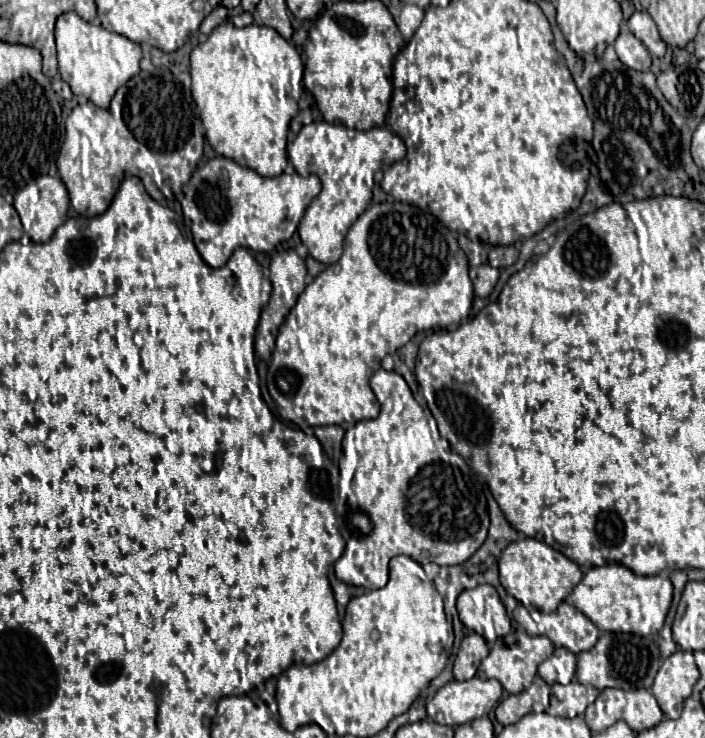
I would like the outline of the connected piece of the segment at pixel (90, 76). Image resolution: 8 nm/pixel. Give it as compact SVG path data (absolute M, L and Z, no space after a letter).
M65 12L57 18L55 42L59 56L59 74L71 86L73 94L87 96L95 106L107 108L117 88L139 74L141 46L121 34L105 30L101 24L85 22L77 12Z

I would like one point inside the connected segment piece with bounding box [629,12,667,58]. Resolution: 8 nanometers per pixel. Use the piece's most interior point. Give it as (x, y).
(641, 25)

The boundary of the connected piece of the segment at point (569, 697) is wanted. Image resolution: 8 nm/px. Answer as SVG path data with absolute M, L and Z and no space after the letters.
M571 682L567 686L555 684L553 692L561 698L561 706L567 710L567 716L577 716L587 708L585 686L581 686L579 682Z

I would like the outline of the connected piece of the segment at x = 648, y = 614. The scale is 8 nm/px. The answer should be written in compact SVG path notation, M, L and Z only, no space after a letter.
M621 564L591 568L566 599L579 612L583 612L599 630L631 632L639 636L647 636L663 628L671 600L673 584L665 574L637 576L633 570Z

